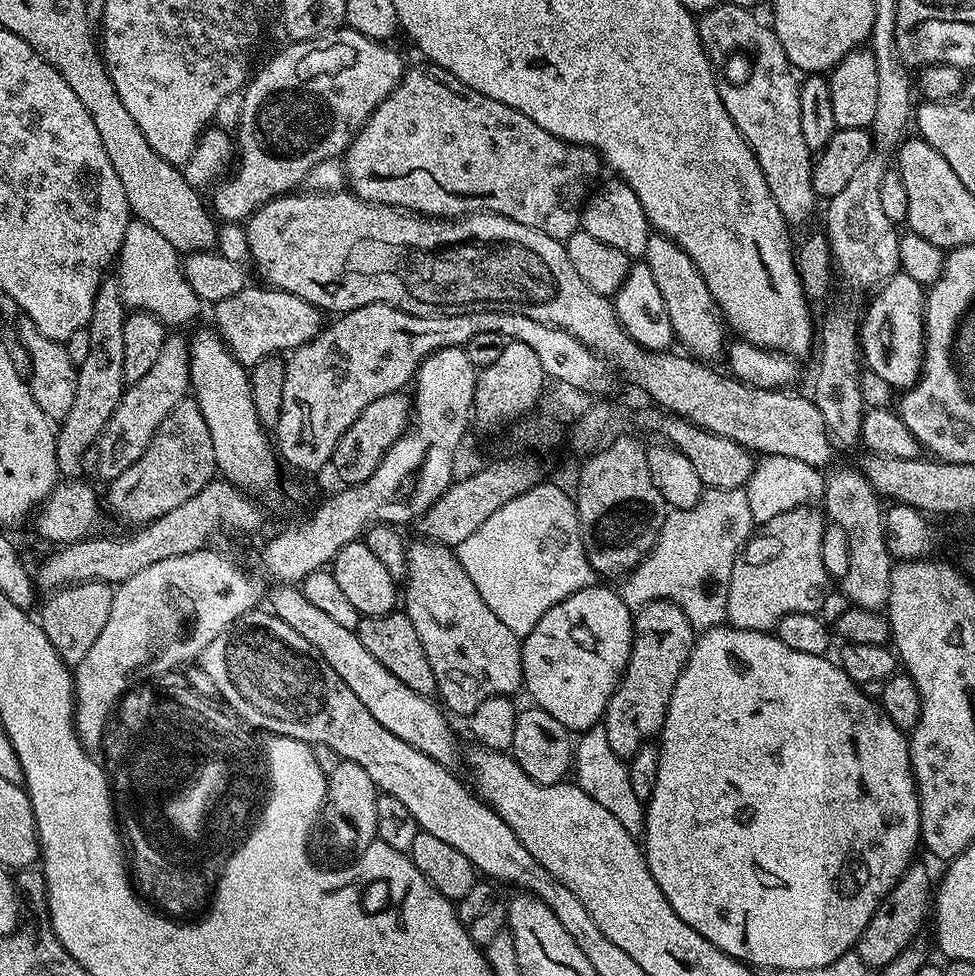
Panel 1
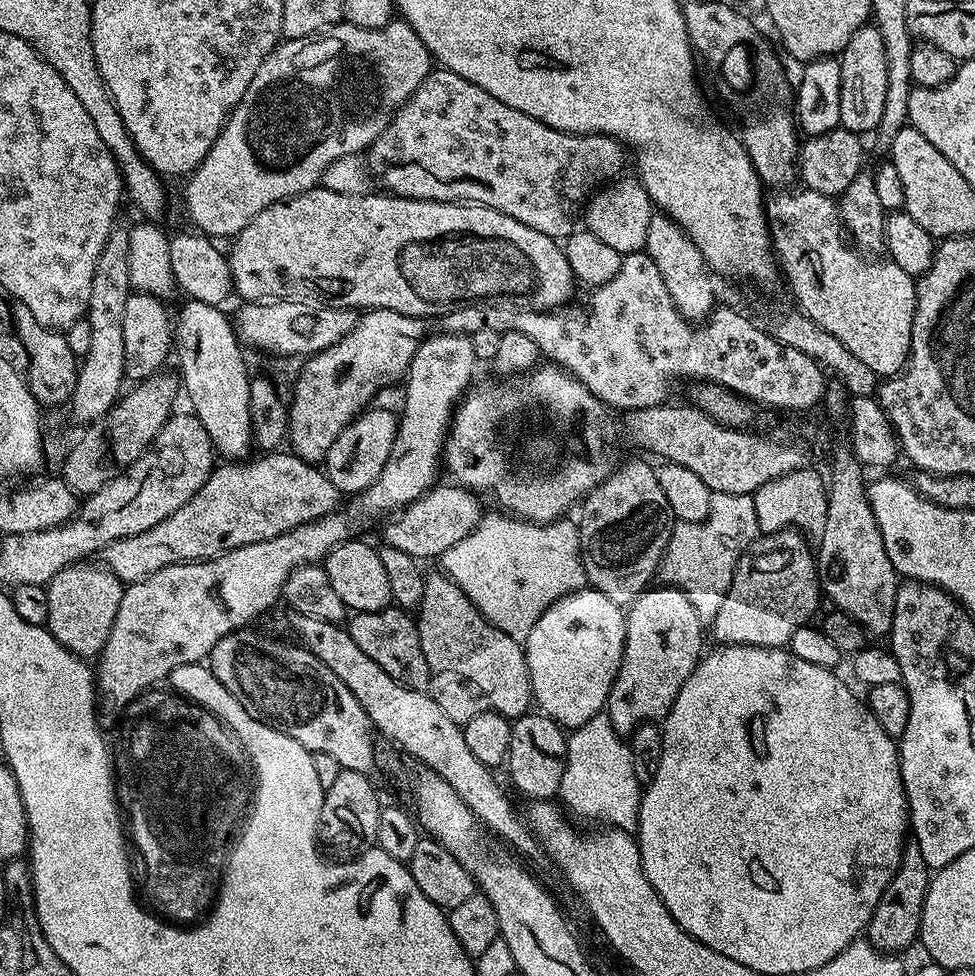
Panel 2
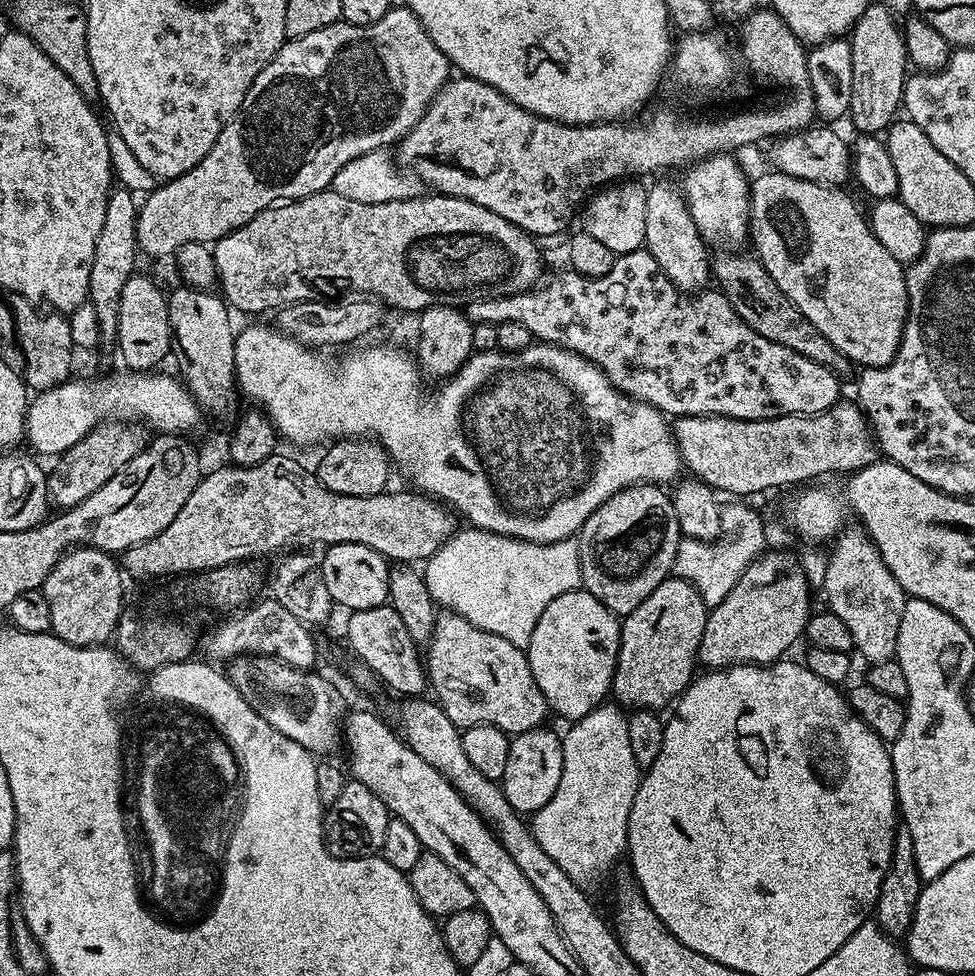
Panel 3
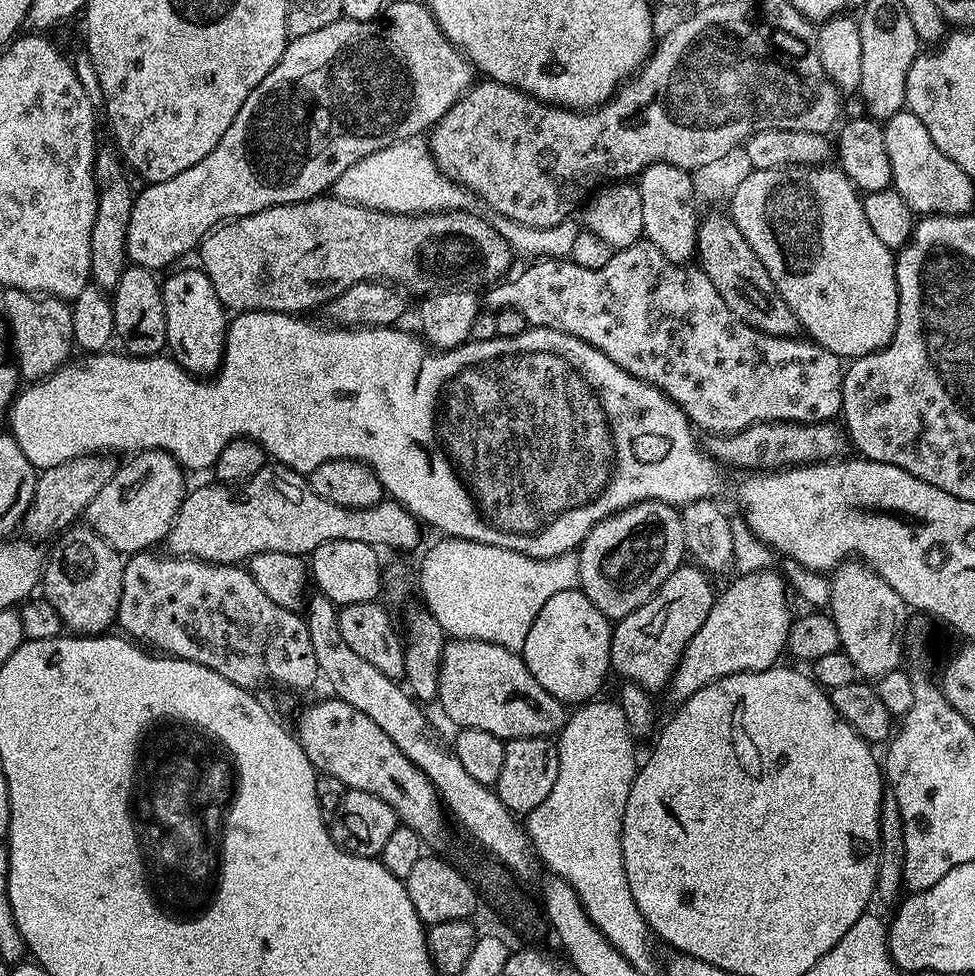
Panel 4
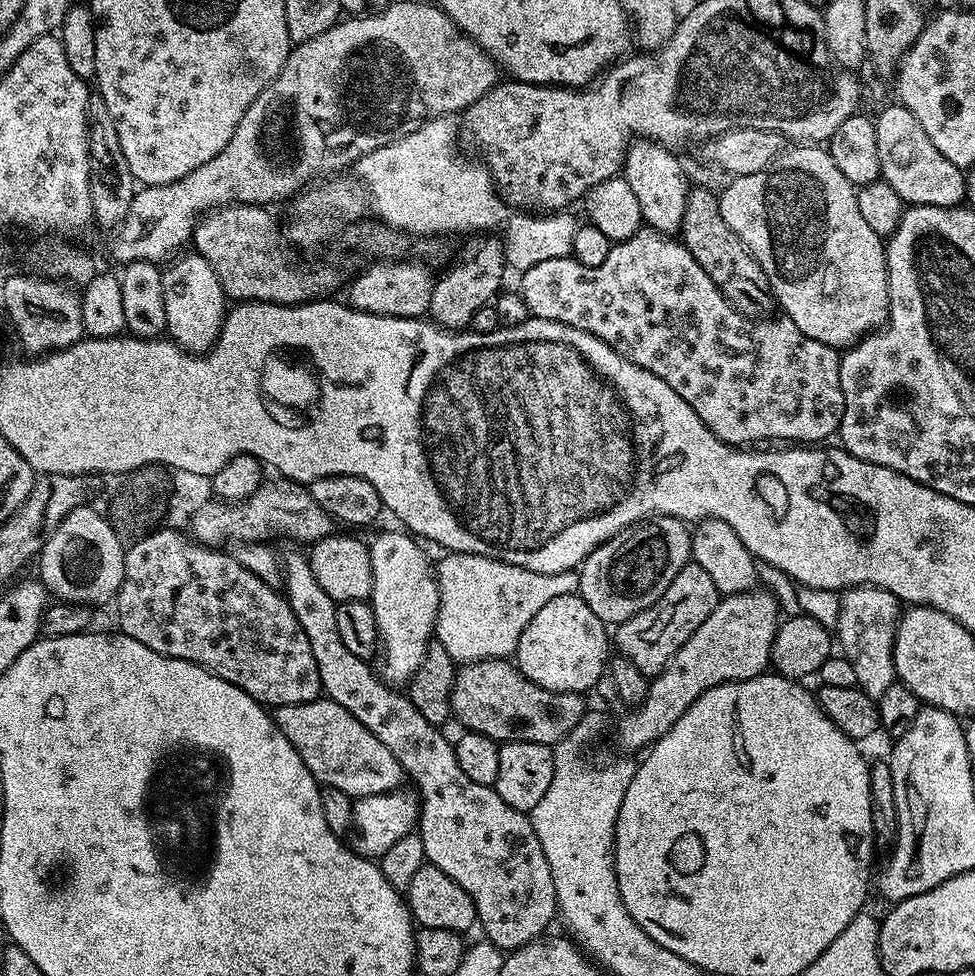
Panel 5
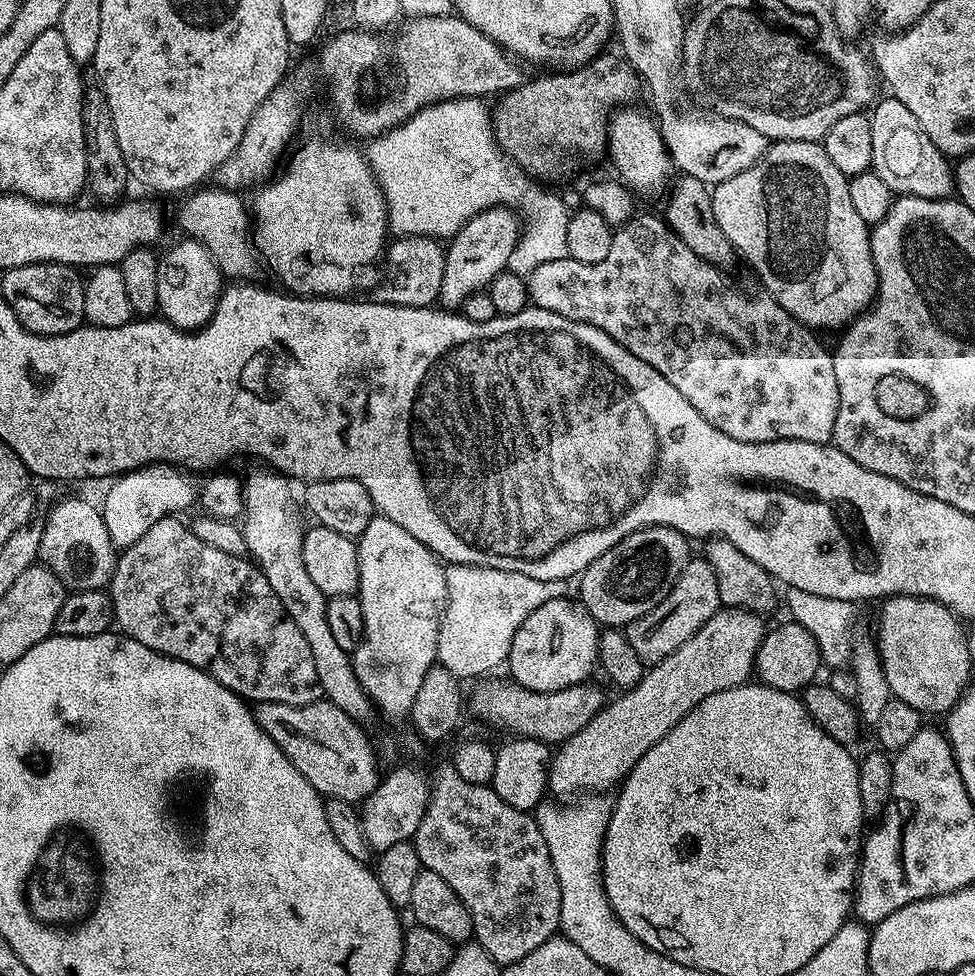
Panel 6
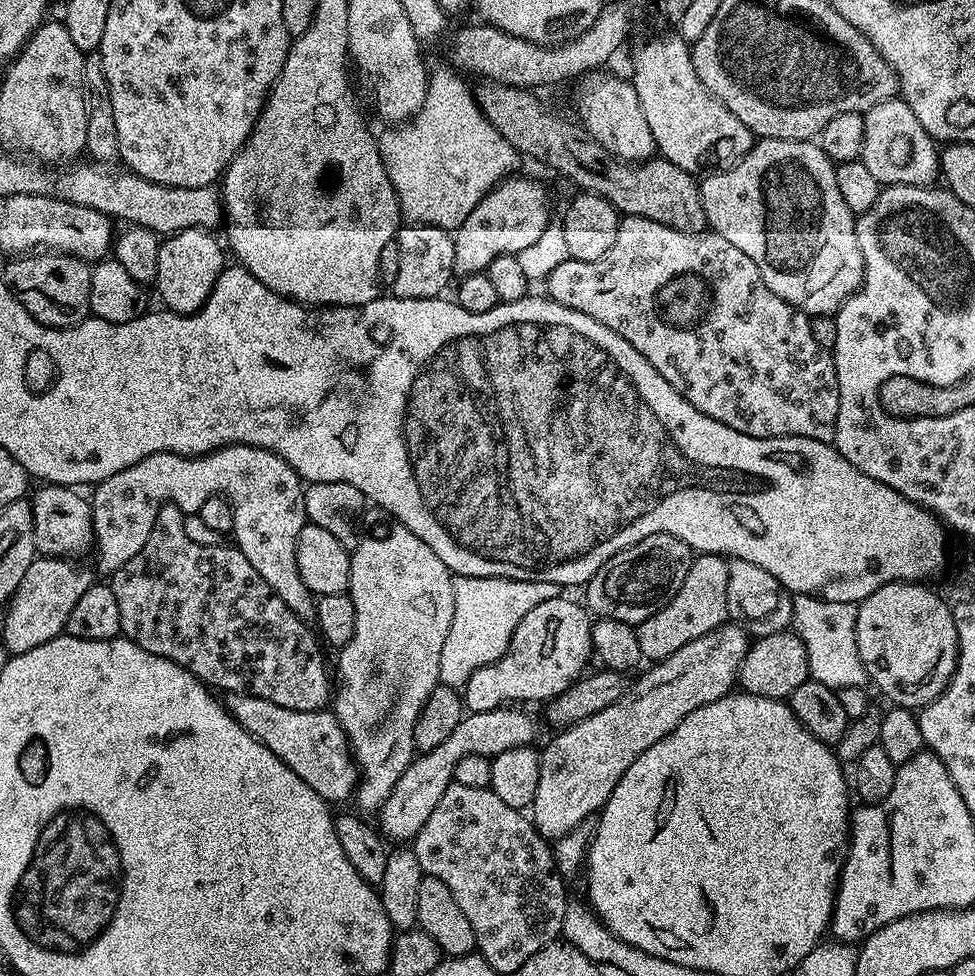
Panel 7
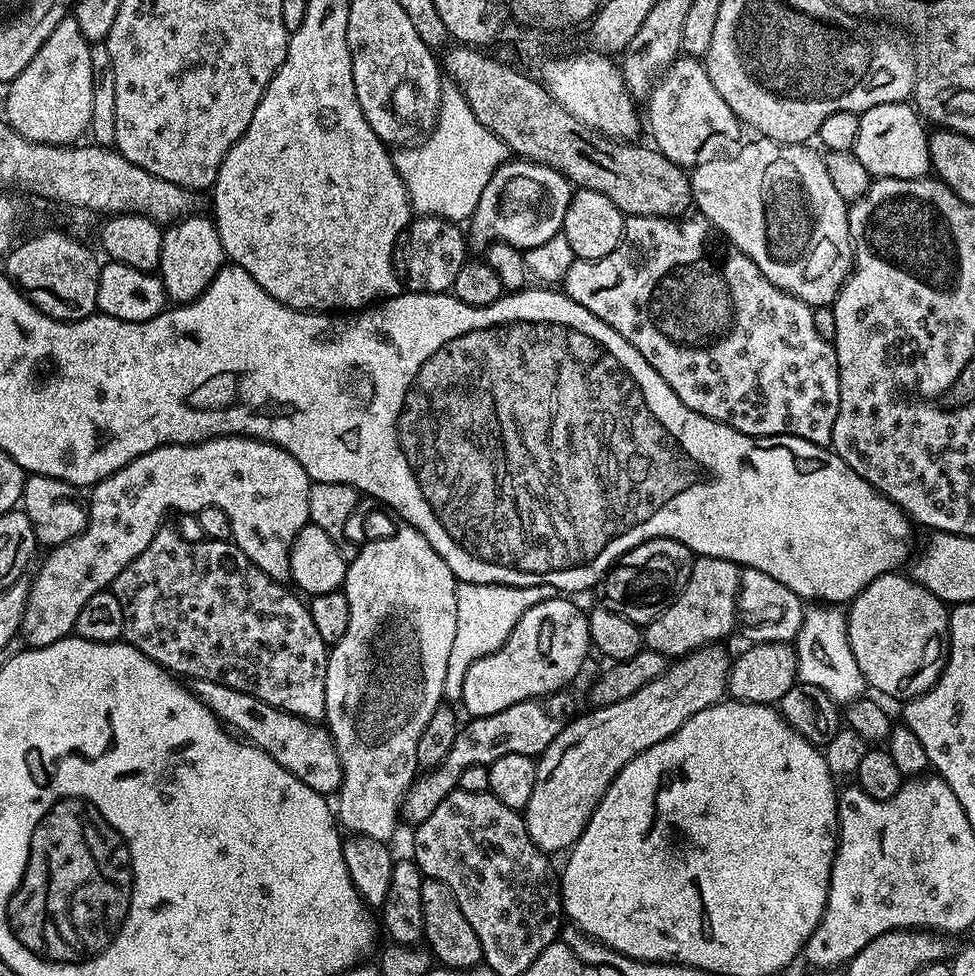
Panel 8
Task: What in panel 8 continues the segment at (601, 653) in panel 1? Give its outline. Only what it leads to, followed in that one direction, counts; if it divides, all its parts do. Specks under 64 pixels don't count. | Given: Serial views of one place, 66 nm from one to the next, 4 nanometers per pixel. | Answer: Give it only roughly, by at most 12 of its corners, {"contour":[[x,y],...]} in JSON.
{"contour":[[571,599],[522,614],[466,670],[469,717],[567,689],[590,653]]}

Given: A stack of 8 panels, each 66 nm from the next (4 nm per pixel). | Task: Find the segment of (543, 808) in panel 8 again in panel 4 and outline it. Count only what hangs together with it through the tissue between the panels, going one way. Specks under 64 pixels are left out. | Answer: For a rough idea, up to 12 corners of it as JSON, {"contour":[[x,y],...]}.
{"contour":[[737,575],[712,601],[670,681],[676,702],[788,647],[790,588]]}

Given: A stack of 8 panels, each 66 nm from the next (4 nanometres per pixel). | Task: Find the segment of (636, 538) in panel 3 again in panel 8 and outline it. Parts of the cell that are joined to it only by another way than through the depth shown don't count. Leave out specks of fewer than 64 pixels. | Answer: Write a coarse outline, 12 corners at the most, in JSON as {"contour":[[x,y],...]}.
{"contour":[[658,538],[604,574],[599,603],[639,626],[684,593],[694,554]]}

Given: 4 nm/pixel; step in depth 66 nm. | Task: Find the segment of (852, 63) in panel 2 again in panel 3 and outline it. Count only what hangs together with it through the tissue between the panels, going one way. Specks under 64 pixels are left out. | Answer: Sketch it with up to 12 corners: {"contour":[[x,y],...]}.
{"contour":[[869,3],[850,33],[850,121],[880,134],[910,72],[897,17]]}

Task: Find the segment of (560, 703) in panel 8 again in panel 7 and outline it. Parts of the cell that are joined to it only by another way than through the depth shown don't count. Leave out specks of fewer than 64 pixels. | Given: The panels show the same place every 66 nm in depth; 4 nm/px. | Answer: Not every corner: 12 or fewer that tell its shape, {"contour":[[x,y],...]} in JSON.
{"contour":[[520,706],[468,712],[417,755],[378,813],[389,841],[411,842],[466,754],[535,745]]}

